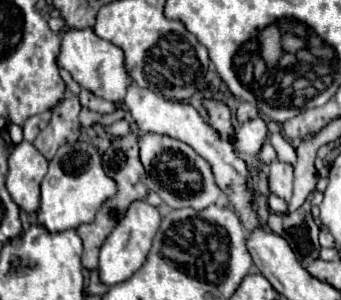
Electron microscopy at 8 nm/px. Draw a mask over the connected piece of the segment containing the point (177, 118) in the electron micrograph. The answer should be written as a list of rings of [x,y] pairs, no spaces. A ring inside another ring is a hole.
[[[132,84],[128,88],[128,94],[124,98],[124,106],[128,106],[138,130],[142,132],[154,132],[154,134],[166,134],[166,136],[172,136],[176,140],[182,140],[186,142],[188,146],[192,146],[200,156],[204,156],[210,164],[212,164],[212,172],[216,176],[216,182],[218,186],[222,188],[222,192],[226,194],[226,198],[230,200],[230,204],[234,206],[234,210],[238,212],[244,228],[248,230],[254,230],[260,222],[258,222],[258,208],[256,208],[256,192],[254,190],[248,190],[246,184],[248,184],[248,170],[246,170],[246,164],[244,164],[244,158],[238,156],[234,150],[232,150],[232,144],[230,142],[222,142],[214,132],[212,128],[204,122],[204,118],[198,114],[196,108],[192,108],[190,104],[186,102],[176,102],[176,100],[166,100],[164,96],[158,96],[154,94],[152,90],[148,88],[140,88],[138,84]]]

